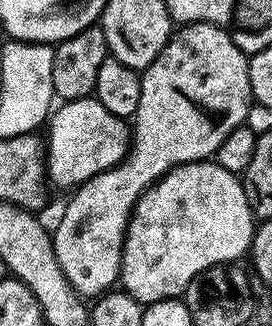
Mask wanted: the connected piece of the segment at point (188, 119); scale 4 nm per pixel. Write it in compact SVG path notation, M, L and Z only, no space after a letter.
M188 23L172 34L165 49L161 49L161 53L157 53L157 57L142 72L141 101L133 116L133 148L130 155L118 167L110 167L82 184L68 201L59 224L53 227L56 260L64 277L80 296L99 297L116 286L127 222L131 220L131 211L144 191L165 172L180 167L182 163L198 163L214 156L221 141L225 141L235 127L244 126L247 106L253 103L248 62L248 56L222 27L212 23Z

